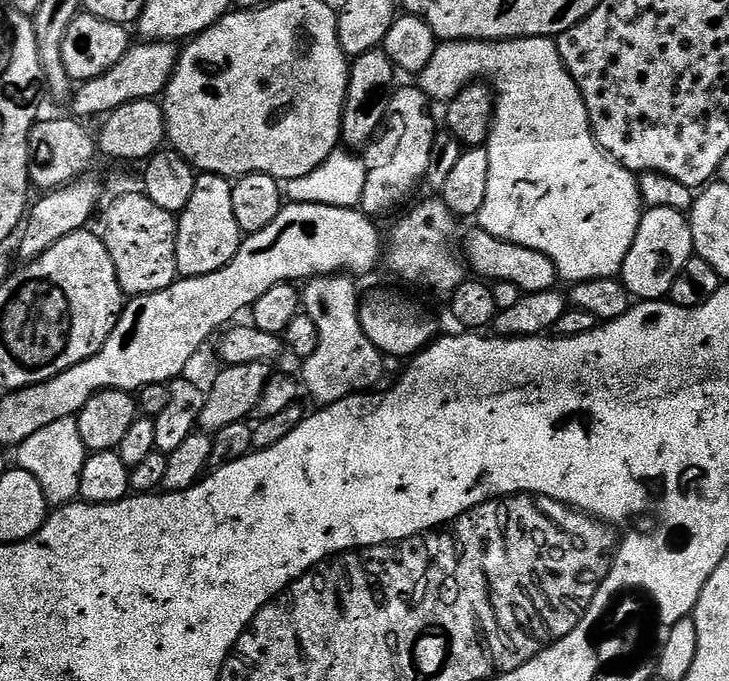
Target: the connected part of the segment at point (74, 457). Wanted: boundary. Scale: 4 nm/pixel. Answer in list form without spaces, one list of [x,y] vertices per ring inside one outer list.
[[[62,418],[58,422],[50,422],[50,426],[42,426],[38,434],[30,434],[30,438],[18,445],[18,452],[19,467],[38,478],[38,486],[42,486],[42,494],[46,494],[49,505],[71,504],[79,497],[82,466],[88,461],[90,453],[84,447],[82,434],[78,434],[75,419]]]

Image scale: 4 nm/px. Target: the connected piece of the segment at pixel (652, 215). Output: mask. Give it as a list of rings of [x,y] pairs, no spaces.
[[[648,208],[641,215],[638,234],[634,234],[634,242],[630,246],[630,254],[626,254],[626,262],[622,266],[619,279],[624,281],[629,296],[637,301],[665,299],[671,293],[674,286],[674,278],[678,278],[678,274],[682,274],[682,266],[686,266],[686,262],[690,262],[693,254],[691,219],[678,210]]]

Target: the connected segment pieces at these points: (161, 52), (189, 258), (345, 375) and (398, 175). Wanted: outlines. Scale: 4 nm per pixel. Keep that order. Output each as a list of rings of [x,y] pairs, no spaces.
[[[139,42],[133,43],[119,62],[110,66],[106,74],[98,74],[98,78],[85,80],[80,88],[71,93],[71,115],[76,118],[84,116],[97,116],[103,118],[123,104],[129,104],[135,100],[151,100],[159,97],[168,86],[168,80],[172,71],[176,69],[178,48],[172,42]]]
[[[212,172],[197,175],[194,192],[190,194],[190,202],[178,213],[176,222],[176,270],[181,277],[205,276],[214,274],[214,270],[222,270],[238,254],[242,233],[238,226],[238,218],[234,218],[234,202],[232,201],[232,184],[227,176],[215,176]]]
[[[333,274],[331,276],[318,276],[303,285],[302,288],[302,312],[308,316],[316,327],[316,349],[310,358],[303,361],[304,380],[302,376],[302,388],[317,400],[317,405],[327,406],[344,400],[348,396],[368,394],[372,387],[384,376],[385,357],[366,338],[360,321],[361,297],[356,297],[356,288],[353,277],[347,274]]]
[[[417,85],[399,87],[393,91],[386,118],[364,152],[368,172],[359,207],[365,216],[382,220],[411,194],[418,182],[424,180],[425,172],[429,169],[433,138],[438,131],[429,107],[428,96]]]

